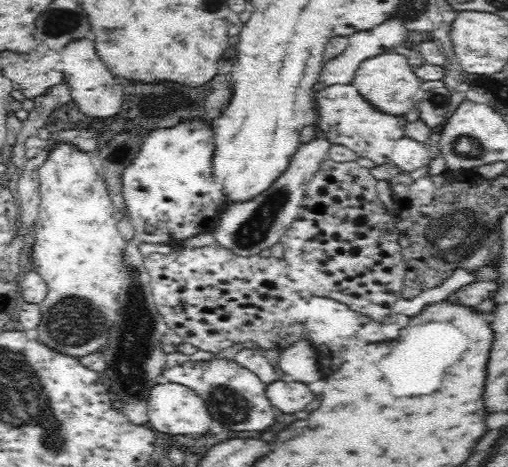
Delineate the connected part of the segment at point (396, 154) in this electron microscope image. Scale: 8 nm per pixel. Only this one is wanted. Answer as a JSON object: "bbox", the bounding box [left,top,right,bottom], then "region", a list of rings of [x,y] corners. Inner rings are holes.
{"bbox":[391,136,432,172],"region":[[[407,136],[396,139],[391,150],[391,162],[397,169],[401,169],[401,172],[429,166],[432,158],[432,154],[425,148],[423,142],[409,139]]]}

